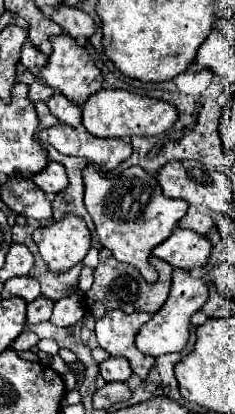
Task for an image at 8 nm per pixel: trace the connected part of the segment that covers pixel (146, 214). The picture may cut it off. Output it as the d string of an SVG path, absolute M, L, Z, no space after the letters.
M93 164L83 170L85 182L85 206L95 222L95 230L105 248L109 248L119 262L127 262L139 268L143 278L153 284L157 280L155 268L149 264L151 250L165 242L175 230L177 222L187 212L185 200L171 200L163 196L159 182L149 176L143 168L131 166L119 176L97 174Z

